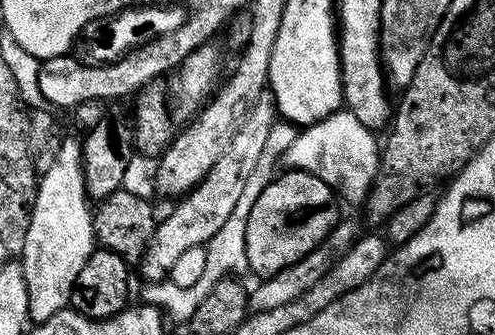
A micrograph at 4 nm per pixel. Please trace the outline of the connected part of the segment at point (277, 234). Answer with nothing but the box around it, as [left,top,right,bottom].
[245,169,341,277]

